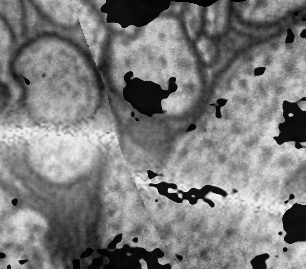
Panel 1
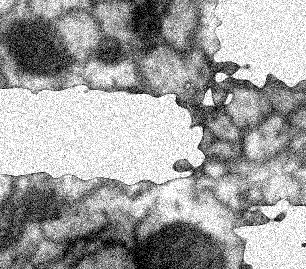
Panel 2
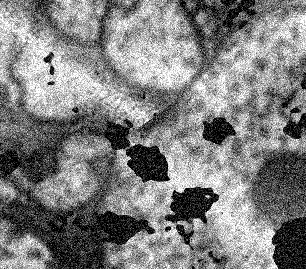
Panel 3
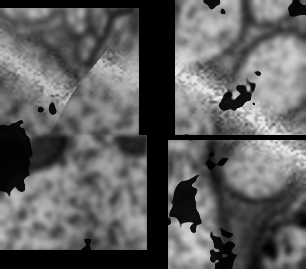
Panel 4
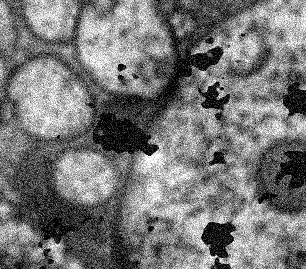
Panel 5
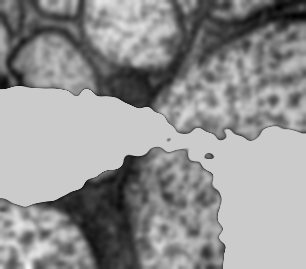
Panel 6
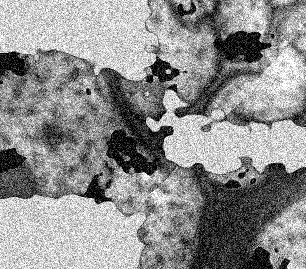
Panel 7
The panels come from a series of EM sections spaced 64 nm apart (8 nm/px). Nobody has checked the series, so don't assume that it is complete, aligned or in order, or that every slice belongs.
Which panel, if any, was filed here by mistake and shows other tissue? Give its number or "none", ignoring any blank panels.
2

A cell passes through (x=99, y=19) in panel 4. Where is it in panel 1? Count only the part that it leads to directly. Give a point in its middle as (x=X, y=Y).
(x=191, y=18)

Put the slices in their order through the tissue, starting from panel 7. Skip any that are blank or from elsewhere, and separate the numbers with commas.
7, 5, 6, 3, 1, 4

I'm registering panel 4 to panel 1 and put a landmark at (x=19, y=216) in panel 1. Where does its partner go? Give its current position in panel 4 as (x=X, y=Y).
(x=299, y=232)

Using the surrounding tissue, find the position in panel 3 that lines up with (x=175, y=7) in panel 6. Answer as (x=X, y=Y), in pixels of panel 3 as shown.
(x=195, y=28)

